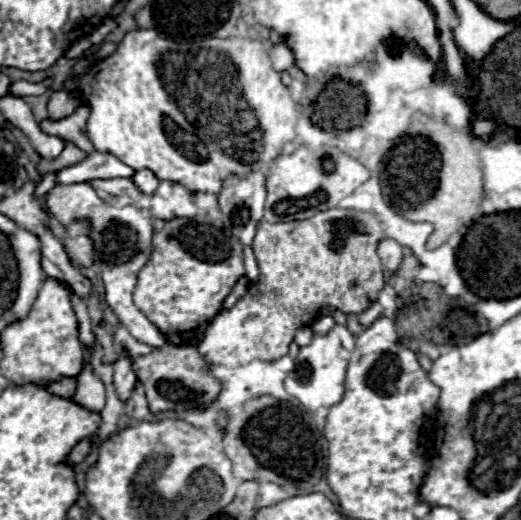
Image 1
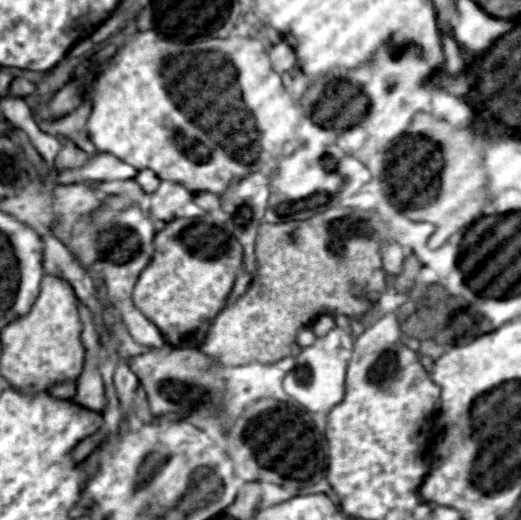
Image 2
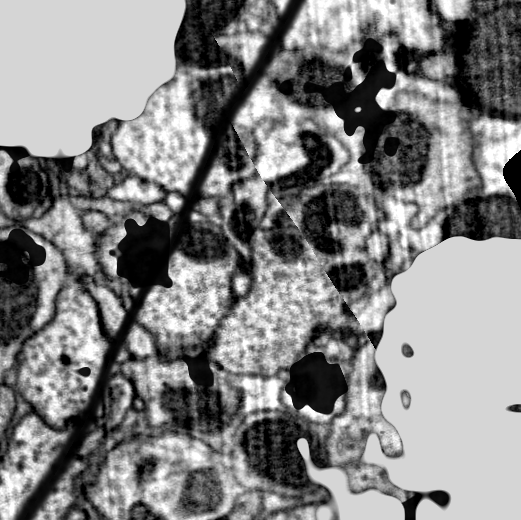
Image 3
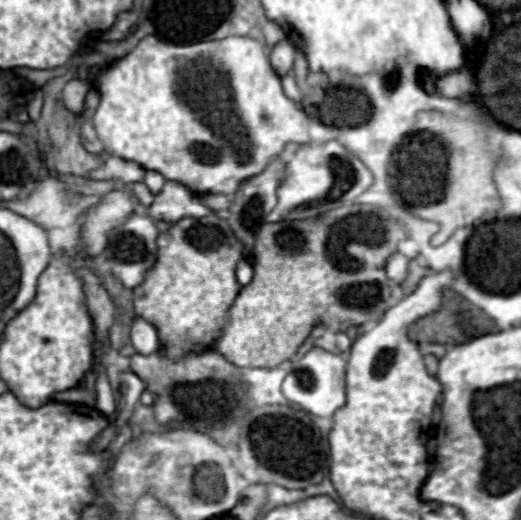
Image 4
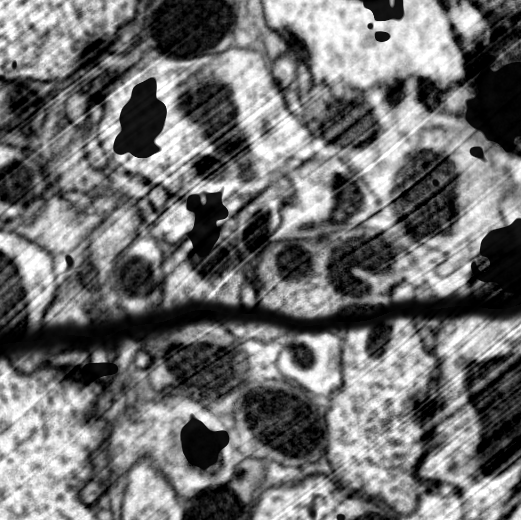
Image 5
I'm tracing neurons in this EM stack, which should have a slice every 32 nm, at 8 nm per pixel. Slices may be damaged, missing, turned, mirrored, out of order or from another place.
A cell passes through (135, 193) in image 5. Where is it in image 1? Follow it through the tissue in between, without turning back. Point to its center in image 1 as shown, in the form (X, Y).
(104, 166)

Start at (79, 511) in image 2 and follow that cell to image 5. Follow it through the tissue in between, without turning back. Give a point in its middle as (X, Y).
(94, 492)

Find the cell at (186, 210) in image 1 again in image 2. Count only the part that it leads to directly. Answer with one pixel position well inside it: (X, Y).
(172, 202)

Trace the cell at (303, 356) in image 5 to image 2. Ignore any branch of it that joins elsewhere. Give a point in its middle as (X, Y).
(318, 381)

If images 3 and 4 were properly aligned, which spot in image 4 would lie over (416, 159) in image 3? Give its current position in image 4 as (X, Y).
(436, 179)

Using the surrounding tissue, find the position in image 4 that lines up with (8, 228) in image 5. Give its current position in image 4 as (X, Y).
(4, 207)

